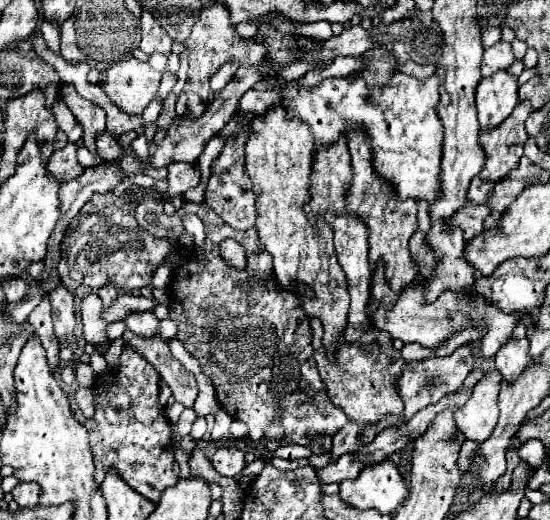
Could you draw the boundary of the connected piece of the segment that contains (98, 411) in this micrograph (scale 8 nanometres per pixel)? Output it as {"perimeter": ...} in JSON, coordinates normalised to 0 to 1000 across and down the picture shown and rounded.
{"perimeter":[[[238,665],[224,669],[216,696],[202,731],[176,727],[165,742],[173,754],[173,796],[155,804],[147,792],[136,792],[136,804],[162,827],[173,927],[184,931],[195,904],[209,900],[242,942],[285,969],[293,946],[325,923],[318,908],[311,812],[289,777],[289,719]]]}

